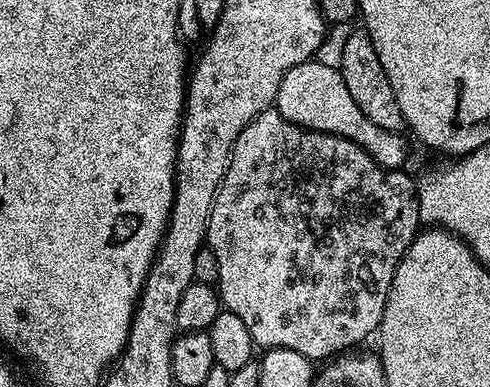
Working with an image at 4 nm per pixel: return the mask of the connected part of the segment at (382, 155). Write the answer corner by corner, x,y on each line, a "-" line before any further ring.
310,60
291,68
287,76
279,84
279,92
275,109
288,122
301,126
305,130
317,130
320,134
337,134
340,138
359,144
385,170
399,170
406,164
405,157
409,150
405,147
402,136
396,130
379,128
377,124
363,116
359,104
355,104
351,92
347,92
347,84
343,80
340,69

